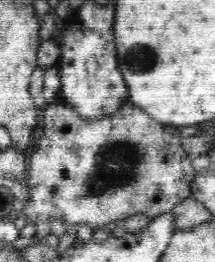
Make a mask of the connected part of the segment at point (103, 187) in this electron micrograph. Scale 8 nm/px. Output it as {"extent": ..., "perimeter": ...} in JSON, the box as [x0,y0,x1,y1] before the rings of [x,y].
{"extent":[24,102,197,228],"perimeter":[[[127,102],[121,109],[118,110],[111,117],[102,118],[101,121],[95,121],[91,124],[87,124],[85,121],[79,121],[75,118],[75,113],[71,112],[71,109],[67,108],[65,104],[54,103],[51,105],[44,105],[41,107],[43,114],[43,134],[40,140],[38,140],[37,152],[32,154],[32,162],[30,165],[30,171],[26,178],[26,184],[30,187],[30,201],[25,202],[24,216],[28,216],[30,220],[46,220],[50,218],[61,219],[66,223],[78,223],[88,224],[92,228],[101,228],[105,224],[115,221],[117,219],[126,219],[128,216],[133,216],[142,212],[148,217],[155,216],[159,212],[165,212],[165,210],[171,210],[176,207],[180,202],[183,202],[187,197],[192,196],[193,183],[197,176],[197,171],[193,168],[193,158],[189,156],[186,150],[183,150],[181,142],[181,135],[174,129],[155,122],[151,115],[137,105]]]}

